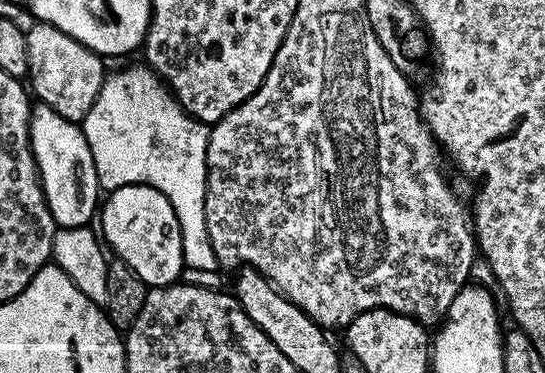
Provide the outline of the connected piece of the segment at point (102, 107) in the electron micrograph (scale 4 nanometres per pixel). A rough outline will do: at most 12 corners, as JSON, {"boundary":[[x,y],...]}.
{"boundary":[[145,65],[111,70],[80,126],[99,188],[144,183],[186,267],[217,272],[210,127]]}

